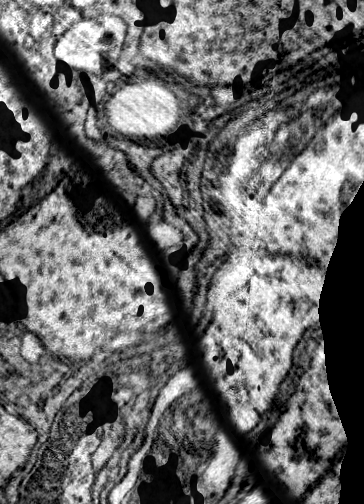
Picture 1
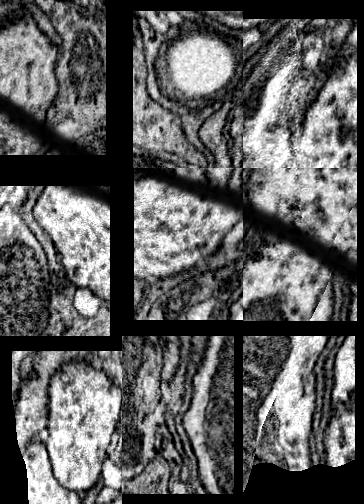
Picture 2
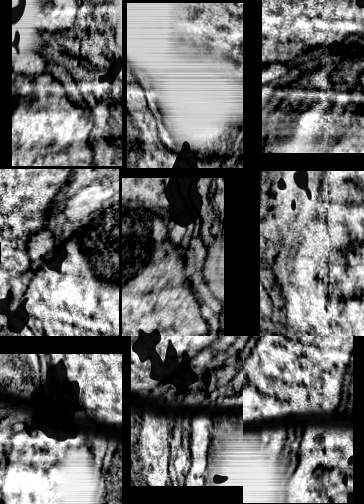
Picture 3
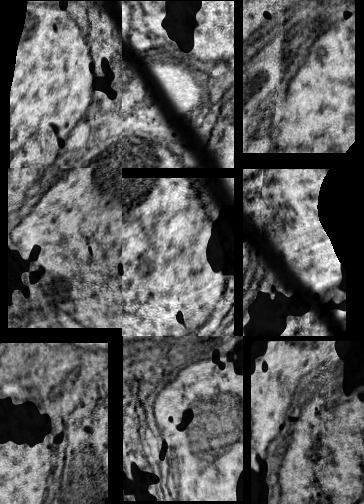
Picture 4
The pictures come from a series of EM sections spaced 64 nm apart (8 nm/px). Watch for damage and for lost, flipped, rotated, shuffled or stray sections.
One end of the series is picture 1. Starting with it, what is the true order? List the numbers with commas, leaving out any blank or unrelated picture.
1, 2, 3, 4

